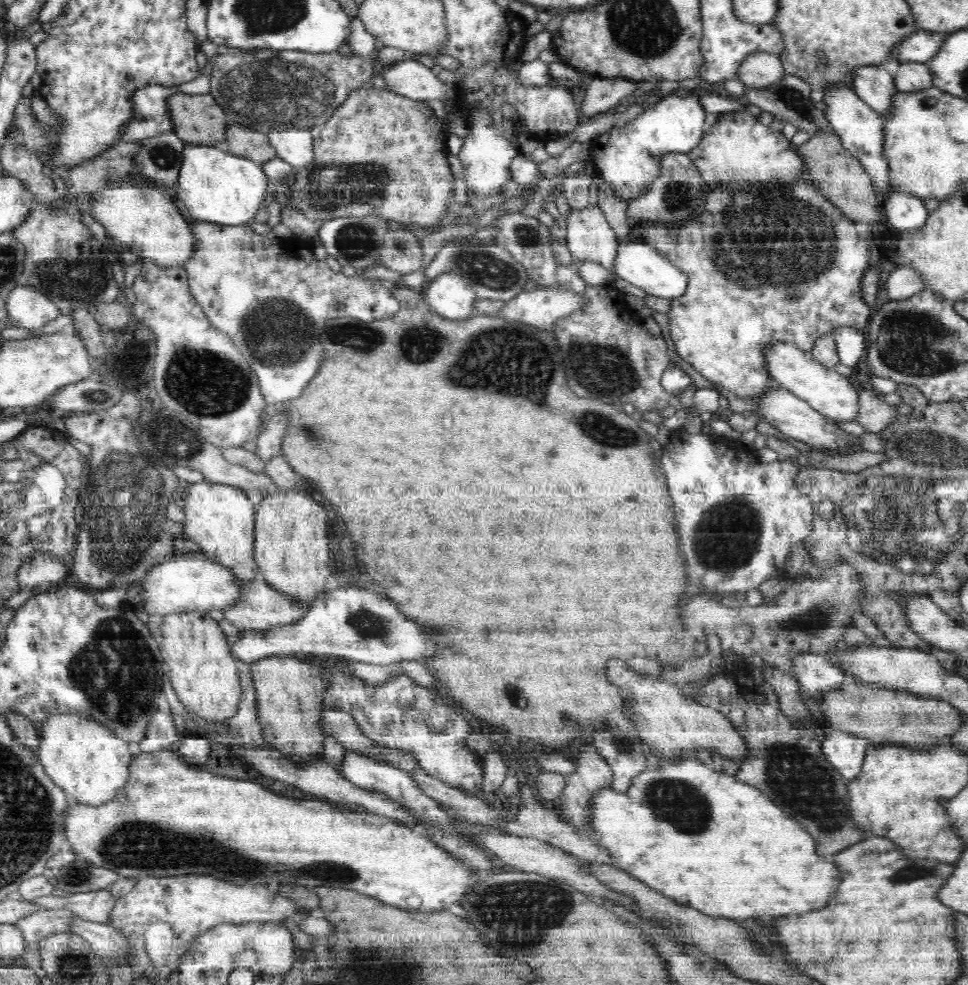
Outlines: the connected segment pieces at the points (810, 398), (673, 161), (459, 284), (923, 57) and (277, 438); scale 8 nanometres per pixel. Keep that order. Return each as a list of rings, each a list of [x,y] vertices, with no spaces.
[[[792,343],[774,346],[774,354],[770,354],[770,375],[776,387],[785,388],[798,398],[805,400],[814,410],[829,415],[835,421],[848,422],[854,420],[860,412],[860,395],[850,384],[848,377],[836,374],[834,369],[826,368],[814,360],[810,351],[802,350]]]
[[[686,153],[666,154],[661,157],[659,181],[654,182],[648,192],[642,196],[630,199],[627,216],[637,222],[655,222],[676,224],[690,220],[692,216],[707,213],[704,209],[705,195],[708,188],[700,173]]]
[[[445,272],[426,283],[422,290],[426,302],[448,320],[474,316],[477,297],[468,280],[453,272]]]
[[[918,30],[908,40],[901,42],[897,50],[899,62],[922,62],[927,63],[940,48],[943,40],[947,37],[945,33]]]
[[[279,411],[271,418],[267,427],[256,439],[257,449],[255,453],[265,463],[281,454],[281,442],[287,431],[287,424],[288,419],[285,412]]]

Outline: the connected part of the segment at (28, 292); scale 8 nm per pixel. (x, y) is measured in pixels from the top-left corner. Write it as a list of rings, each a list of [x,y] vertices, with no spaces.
[[[23,283],[17,284],[14,290],[11,290],[6,312],[17,326],[28,332],[44,328],[50,320],[61,314],[61,310],[47,296]]]

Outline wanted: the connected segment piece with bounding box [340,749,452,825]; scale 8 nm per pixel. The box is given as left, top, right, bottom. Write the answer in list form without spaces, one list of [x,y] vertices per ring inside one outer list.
[[[346,749],[342,764],[340,764],[342,774],[356,786],[365,787],[366,790],[380,790],[388,793],[392,799],[400,801],[412,811],[424,811],[428,815],[428,821],[442,823],[445,825],[452,816],[443,809],[442,805],[433,798],[424,794],[424,791],[418,787],[414,777],[410,773],[404,772],[397,767],[390,766],[389,763],[378,762],[377,759],[370,758],[358,750]]]

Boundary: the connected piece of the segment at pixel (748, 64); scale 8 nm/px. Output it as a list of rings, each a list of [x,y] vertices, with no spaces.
[[[754,53],[742,62],[739,79],[748,88],[770,88],[786,75],[785,67],[778,56],[770,53]]]

